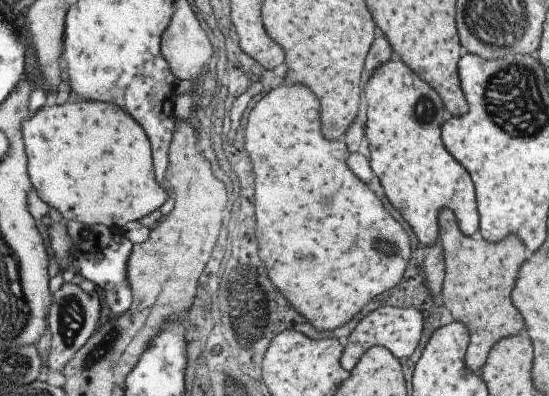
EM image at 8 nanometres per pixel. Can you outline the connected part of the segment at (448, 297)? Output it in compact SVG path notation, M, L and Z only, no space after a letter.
M440 208L437 216L438 224L438 240L442 244L442 252L444 256L444 280L441 284L441 303L450 312L452 320L460 320L460 324L464 324L468 331L469 342L467 344L464 356L464 366L466 370L470 370L472 374L476 370L480 370L485 364L488 350L494 342L498 342L502 336L508 334L516 334L522 328L522 316L518 314L518 310L510 304L510 290L514 284L514 276L520 268L520 262L524 262L524 258L530 256L530 252L522 252L522 242L514 236L514 234L506 235L504 240L500 242L488 242L487 240L474 240L469 236L464 236L460 232L457 220L454 214L447 208Z

